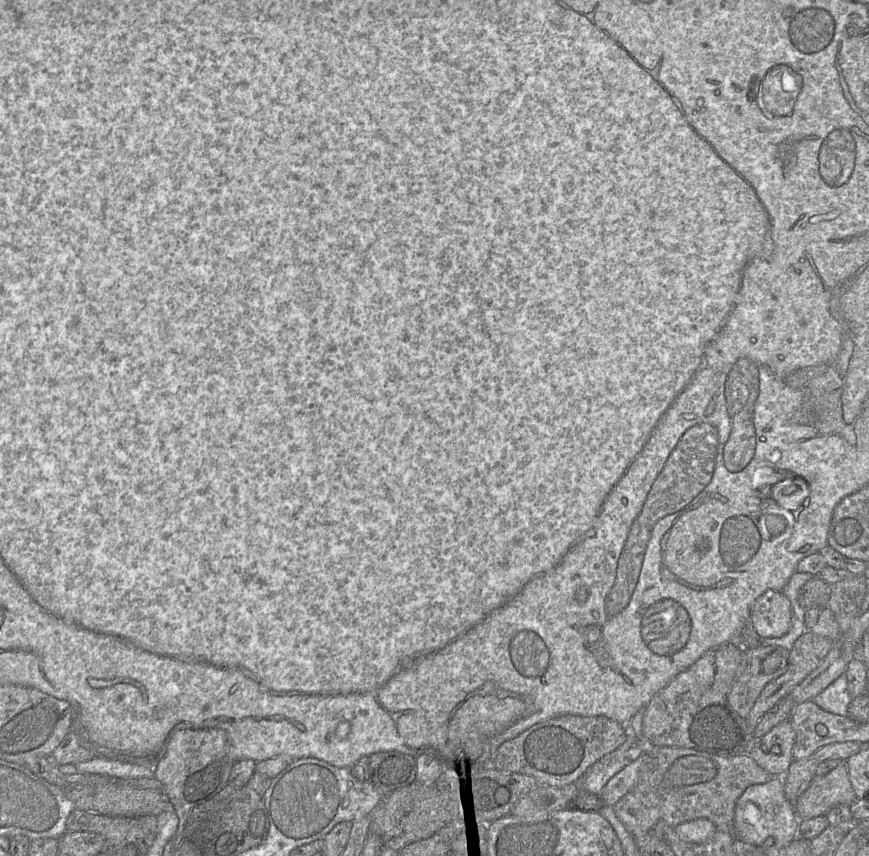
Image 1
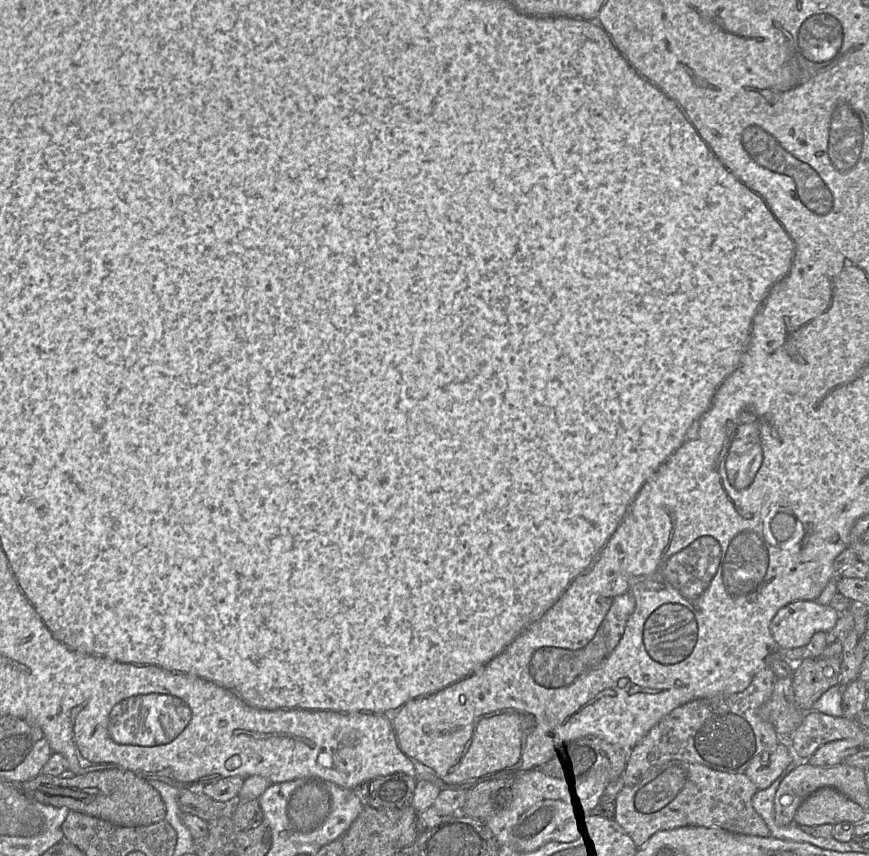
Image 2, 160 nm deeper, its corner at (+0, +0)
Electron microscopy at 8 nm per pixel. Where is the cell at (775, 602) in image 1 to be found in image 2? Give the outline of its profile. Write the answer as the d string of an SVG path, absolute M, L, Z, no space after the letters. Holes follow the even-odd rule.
M797 600L778 610L771 621L770 631L781 648L805 647L814 634L831 631L840 616L841 613L833 607L819 604L816 600Z

